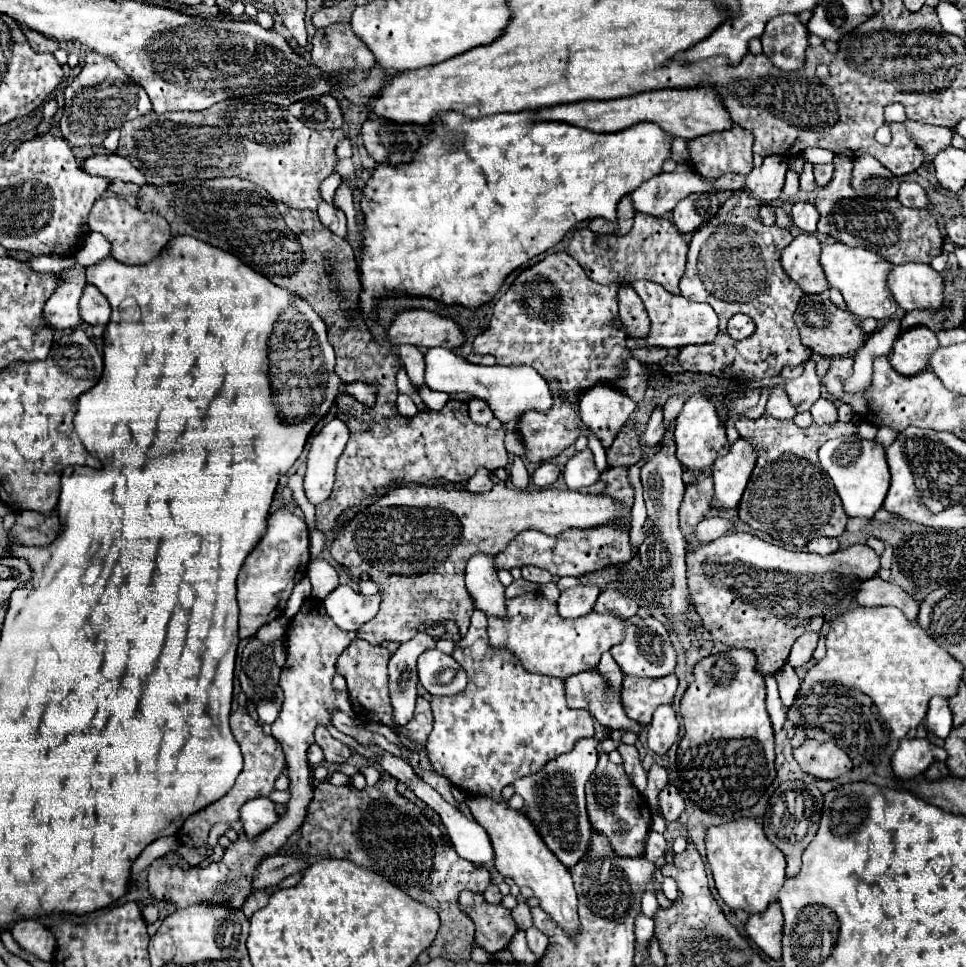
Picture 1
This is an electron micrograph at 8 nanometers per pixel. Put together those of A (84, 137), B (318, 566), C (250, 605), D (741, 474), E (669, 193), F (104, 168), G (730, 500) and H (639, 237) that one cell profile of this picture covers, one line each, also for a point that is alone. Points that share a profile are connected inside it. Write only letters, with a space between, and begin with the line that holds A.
A
B
C
D G
E
F
H

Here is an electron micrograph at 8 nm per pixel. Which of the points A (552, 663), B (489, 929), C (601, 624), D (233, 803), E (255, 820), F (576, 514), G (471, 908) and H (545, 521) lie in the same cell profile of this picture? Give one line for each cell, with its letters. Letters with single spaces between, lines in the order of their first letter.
A C
B G
D
E
F H

